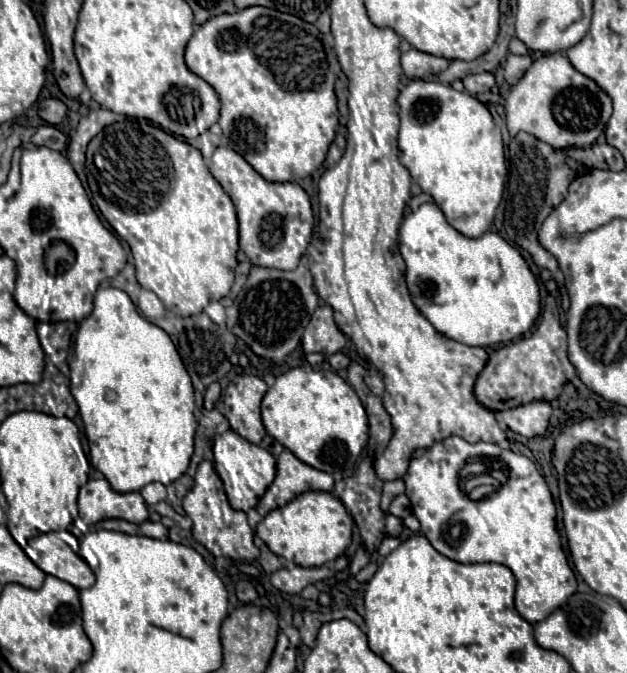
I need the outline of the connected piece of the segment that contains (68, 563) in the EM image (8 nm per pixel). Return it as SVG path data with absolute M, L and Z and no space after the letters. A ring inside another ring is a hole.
M57 531L42 533L31 539L31 543L25 547L25 553L41 571L71 583L79 591L95 583L93 571L79 555L71 551L65 541L61 541Z

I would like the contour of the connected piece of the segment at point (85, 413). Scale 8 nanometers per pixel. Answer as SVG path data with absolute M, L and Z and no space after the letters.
M99 287L97 293L95 293L91 315L78 324L75 345L73 347L75 347L73 349L75 353L73 353L71 361L69 361L69 367L71 367L71 393L73 393L75 401L77 401L79 415L83 425L85 425L87 439L89 439L89 447L91 448L88 457L90 464L95 469L99 469L105 475L105 479L111 483L111 487L115 491L119 491L119 493L139 491L141 487L145 487L147 483L153 483L153 481L169 485L175 479L179 479L187 471L189 459L191 459L191 455L194 452L194 438L198 427L198 420L195 416L197 406L195 404L192 381L189 379L189 375L187 375L187 371L183 367L183 361L181 361L173 341L169 339L169 335L161 327L157 327L157 325L153 325L153 323L149 323L147 319L141 317L127 293L123 293L121 289L115 289L115 287Z

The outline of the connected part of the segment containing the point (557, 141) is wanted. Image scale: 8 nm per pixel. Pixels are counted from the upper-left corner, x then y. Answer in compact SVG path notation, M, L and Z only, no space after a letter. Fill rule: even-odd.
M547 53L535 59L505 99L509 135L515 137L519 131L525 131L555 149L591 147L603 135L611 111L607 93L595 81L581 75L561 53Z

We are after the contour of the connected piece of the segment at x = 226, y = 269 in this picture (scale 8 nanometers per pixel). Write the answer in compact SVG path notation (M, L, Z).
M125 117L91 139L87 149L87 183L105 221L129 243L137 282L143 289L153 291L169 313L179 317L199 315L211 301L229 295L239 251L235 207L195 147L147 121Z

